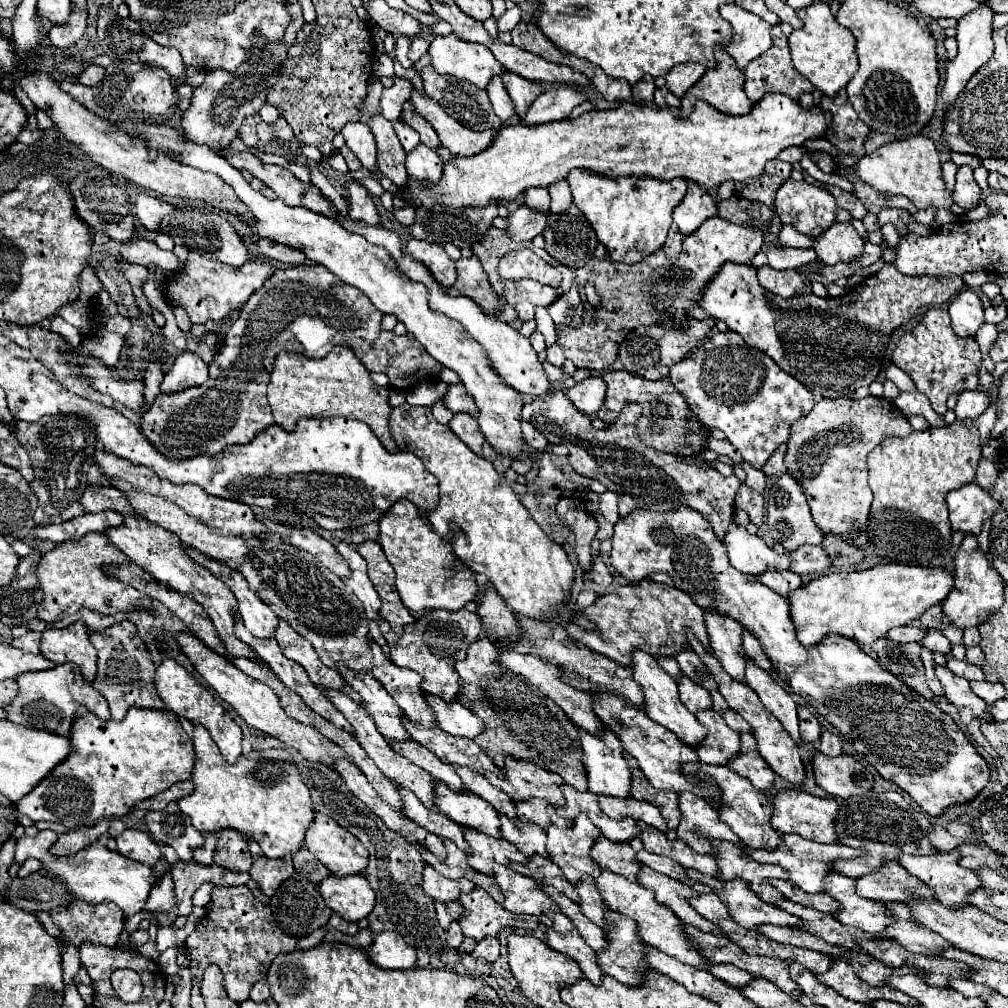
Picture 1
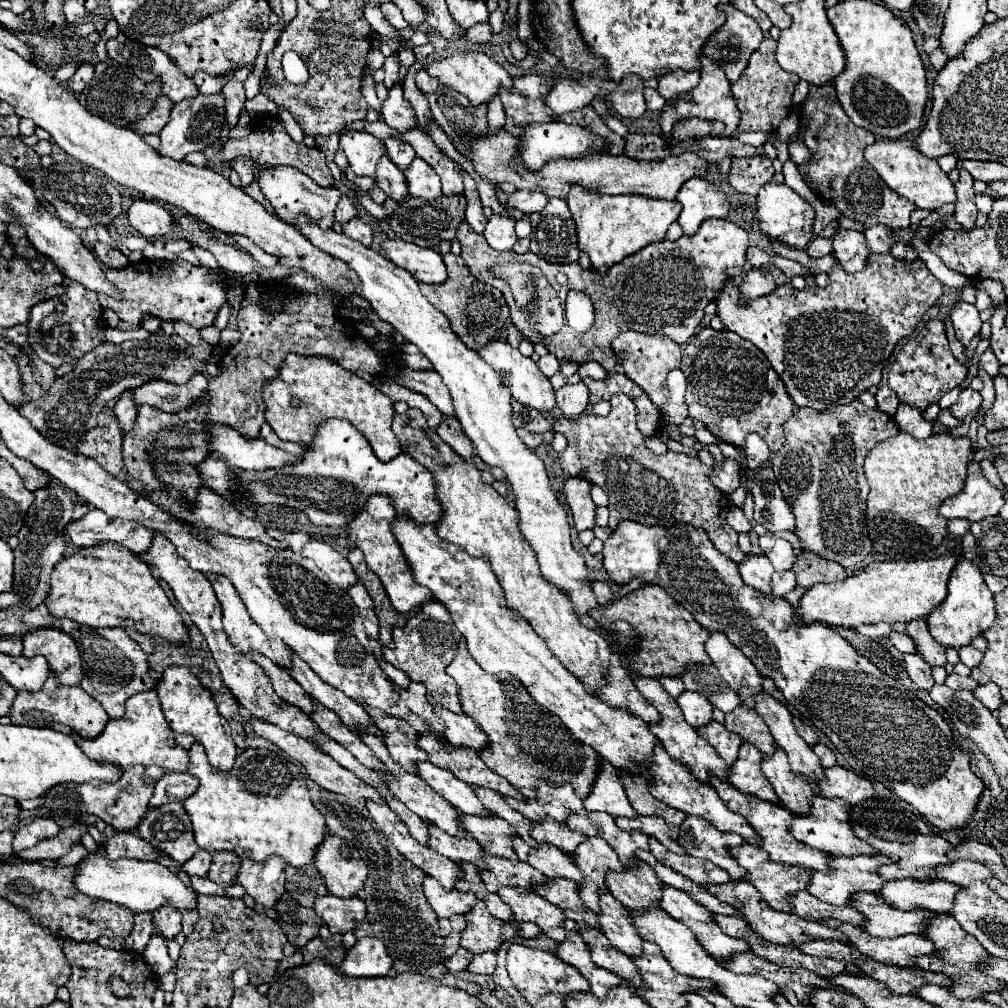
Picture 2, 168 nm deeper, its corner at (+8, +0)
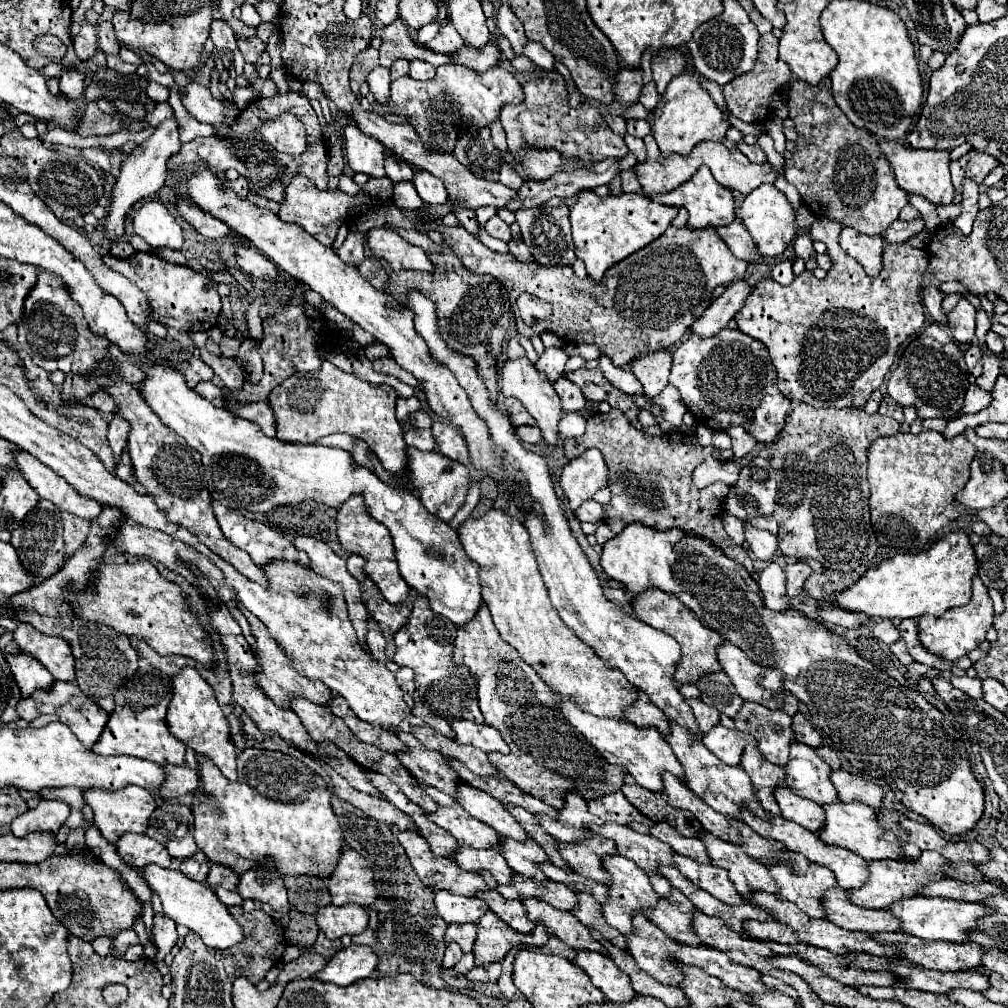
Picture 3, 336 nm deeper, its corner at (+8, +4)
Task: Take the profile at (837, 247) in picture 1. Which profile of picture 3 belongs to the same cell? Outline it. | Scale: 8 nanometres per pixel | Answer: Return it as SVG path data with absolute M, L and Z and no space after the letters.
M843 228L839 234L839 244L851 258L855 258L863 266L867 276L879 276L883 260L881 236L865 236L859 234L855 228Z

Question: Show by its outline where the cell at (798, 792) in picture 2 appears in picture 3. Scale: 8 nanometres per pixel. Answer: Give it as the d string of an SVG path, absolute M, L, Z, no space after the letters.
M781 786L775 790L775 798L781 806L781 816L789 822L795 822L799 826L803 826L809 832L819 832L821 824L825 822L825 812L819 804L815 804L813 800L805 800L797 794L793 794L787 786Z

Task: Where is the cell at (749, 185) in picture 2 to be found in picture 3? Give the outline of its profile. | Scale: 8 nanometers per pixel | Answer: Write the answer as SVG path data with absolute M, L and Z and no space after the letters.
M739 142L737 144L737 148L751 160L751 162L765 162L767 160L767 156L765 156L765 152L757 146L757 144L753 144L753 146L749 146L749 144L745 144L745 142Z

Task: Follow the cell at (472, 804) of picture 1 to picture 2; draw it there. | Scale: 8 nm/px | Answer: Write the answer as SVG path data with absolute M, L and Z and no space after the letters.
M459 814L459 824L465 832L469 832L487 854L505 856L513 862L517 862L515 850L511 846L511 838L515 836L515 830L509 828L505 820L499 816L465 816Z

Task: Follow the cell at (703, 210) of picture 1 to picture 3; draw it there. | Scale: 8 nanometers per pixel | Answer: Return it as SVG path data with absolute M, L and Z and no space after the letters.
M701 166L691 180L687 180L685 184L681 184L681 188L675 188L673 192L667 192L665 196L647 196L647 198L655 200L655 202L661 202L661 204L683 206L689 212L689 220L687 220L689 228L729 226L735 220L735 206L733 206L731 190L723 188L721 184L717 184L715 178L711 176L709 168L705 168L705 166Z

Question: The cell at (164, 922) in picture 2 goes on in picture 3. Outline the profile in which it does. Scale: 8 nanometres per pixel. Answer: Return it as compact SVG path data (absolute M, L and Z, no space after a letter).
M155 914L153 928L151 928L151 936L153 936L153 944L157 948L155 962L161 962L171 952L171 948L177 942L175 922L171 918L167 918L165 914Z

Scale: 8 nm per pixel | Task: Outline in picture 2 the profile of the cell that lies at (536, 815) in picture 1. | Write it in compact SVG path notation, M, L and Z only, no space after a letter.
M541 820L541 824L531 824L531 836L537 842L553 844L567 854L573 854L577 844L587 838L581 832L569 830L565 824L557 824L555 820Z

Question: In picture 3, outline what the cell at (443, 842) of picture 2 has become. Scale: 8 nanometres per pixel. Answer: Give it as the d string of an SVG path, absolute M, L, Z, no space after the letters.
M459 848L455 854L455 862L467 872L487 870L499 884L513 884L515 872L507 866L505 858L499 850L475 850L475 848Z

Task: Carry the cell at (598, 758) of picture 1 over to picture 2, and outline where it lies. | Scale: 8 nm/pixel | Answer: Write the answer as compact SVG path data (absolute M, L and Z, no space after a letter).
M601 760L595 784L589 796L583 800L583 804L587 810L607 812L611 816L627 816L627 818L637 816L637 812L633 812L625 796L619 770L615 770L613 764L607 764L607 760Z

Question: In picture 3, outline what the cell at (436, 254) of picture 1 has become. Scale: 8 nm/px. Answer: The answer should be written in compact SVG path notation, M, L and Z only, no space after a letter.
M373 228L373 230L369 230L367 232L367 246L377 258L389 262L391 270L433 272L433 264L425 256L423 248L417 248L417 246L405 242L391 228Z

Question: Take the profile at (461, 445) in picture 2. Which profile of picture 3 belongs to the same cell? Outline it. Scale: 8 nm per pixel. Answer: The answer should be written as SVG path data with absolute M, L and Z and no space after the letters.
M435 422L431 426L431 434L439 446L439 452L445 454L451 460L457 460L461 464L469 464L469 452L467 444L461 438L461 432L451 426L449 422Z

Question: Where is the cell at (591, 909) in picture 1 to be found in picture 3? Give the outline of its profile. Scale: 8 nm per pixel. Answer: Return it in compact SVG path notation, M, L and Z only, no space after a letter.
M639 912L633 916L633 932L625 938L629 952L633 954L641 970L645 970L665 986L681 984L681 970L677 968L677 958L673 956L677 942L673 938L665 936L665 932L661 932Z

